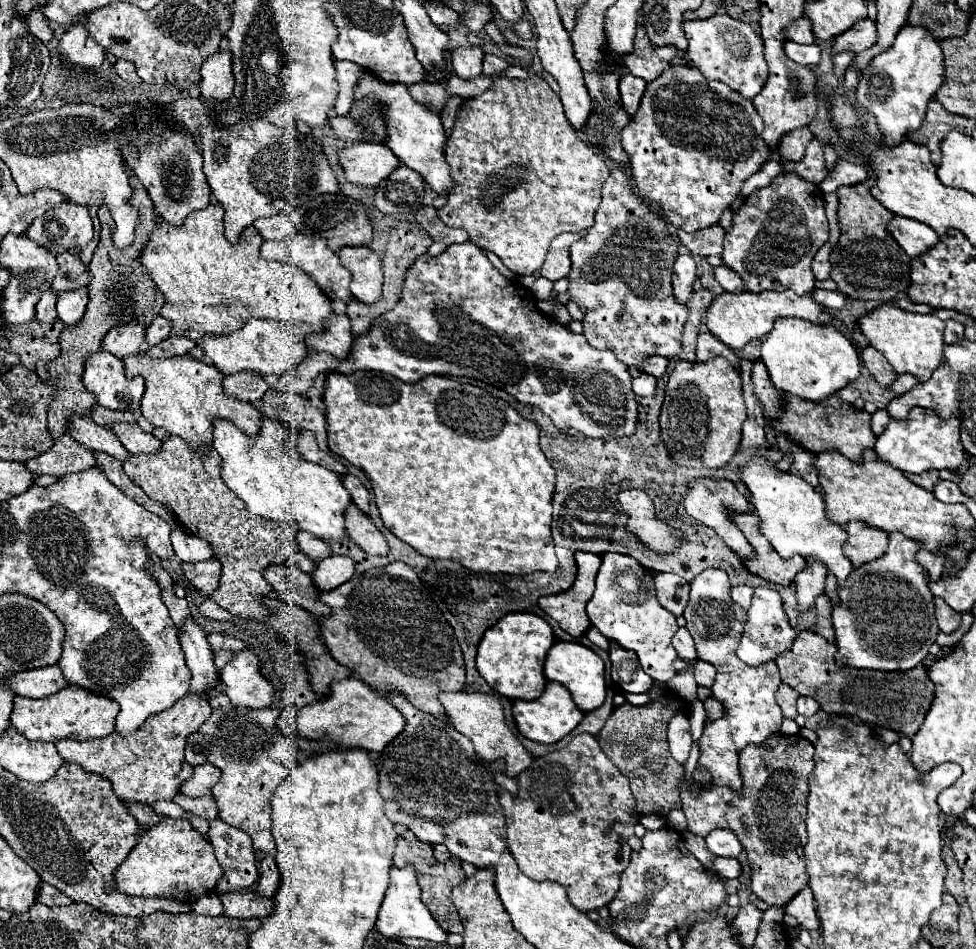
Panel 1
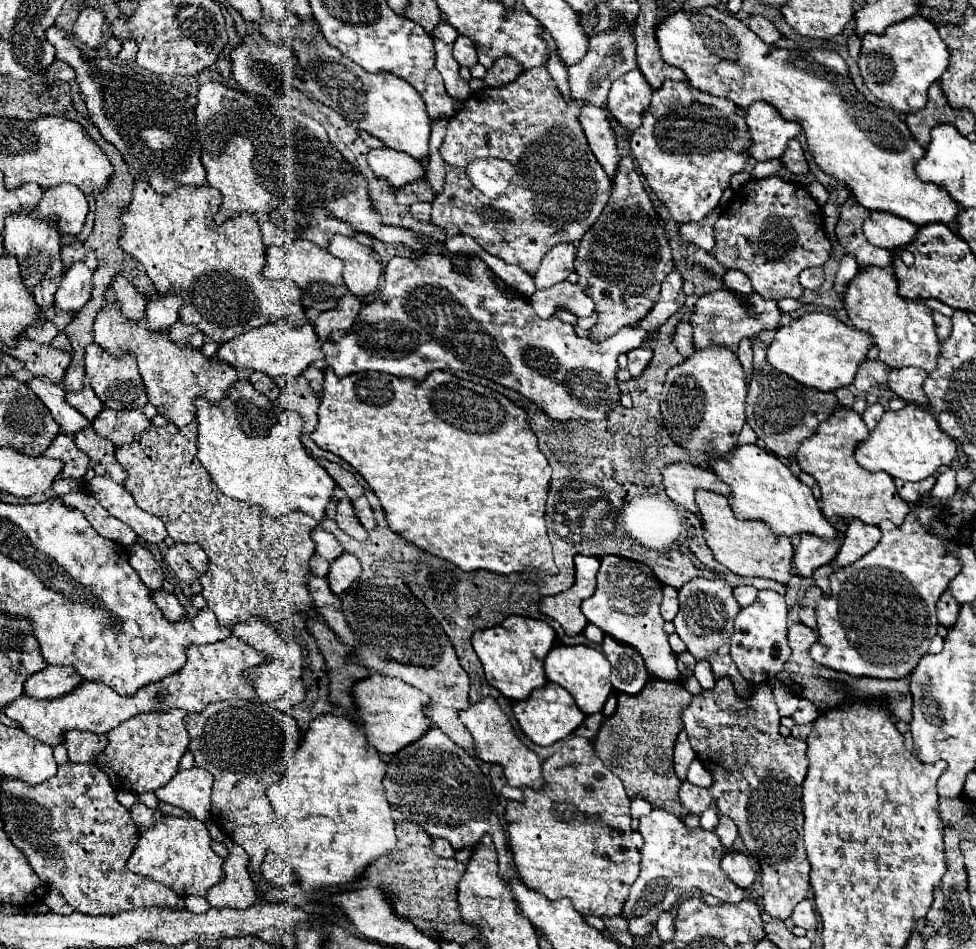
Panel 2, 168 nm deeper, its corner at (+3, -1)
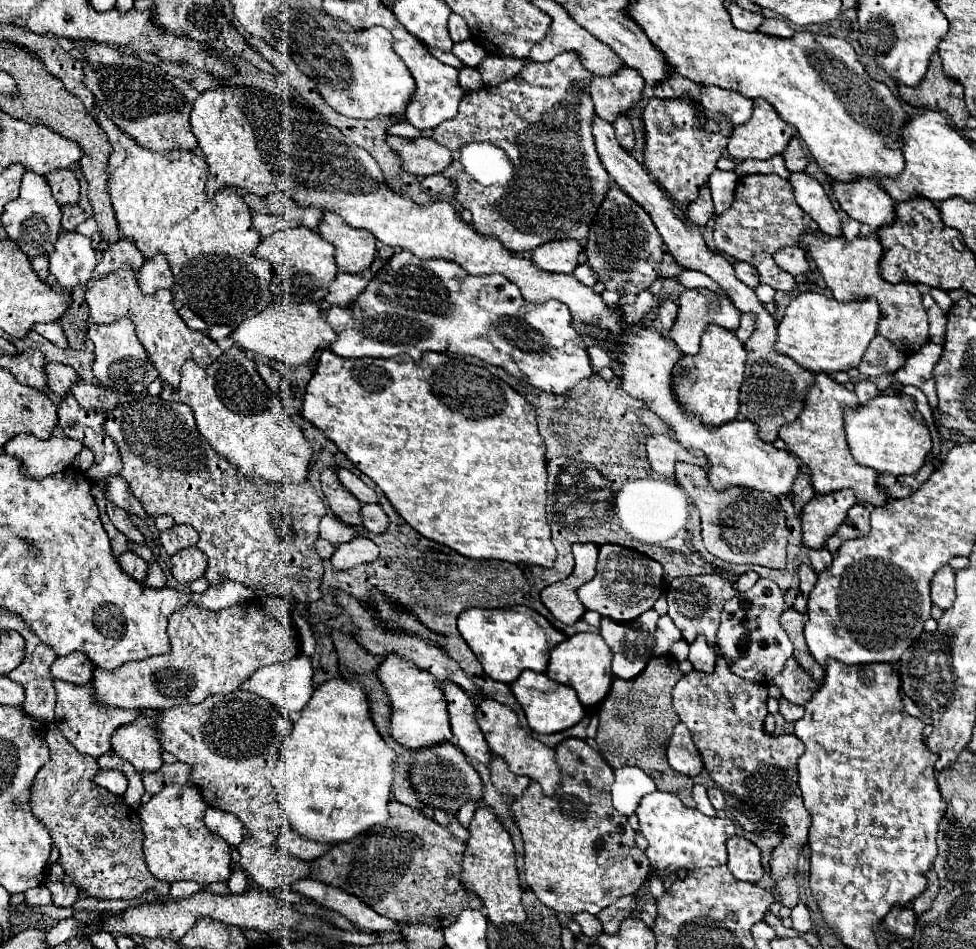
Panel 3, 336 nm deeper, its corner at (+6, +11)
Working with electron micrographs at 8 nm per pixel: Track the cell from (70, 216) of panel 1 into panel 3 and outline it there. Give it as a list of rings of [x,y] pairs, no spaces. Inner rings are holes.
[[[57,170],[53,174],[47,174],[45,180],[59,206],[79,202],[79,182],[71,170]]]

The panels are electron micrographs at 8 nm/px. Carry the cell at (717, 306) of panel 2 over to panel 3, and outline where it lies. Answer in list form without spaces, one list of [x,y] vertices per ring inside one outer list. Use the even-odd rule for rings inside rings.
[[[693,288],[693,290],[685,290],[679,296],[677,322],[673,324],[669,336],[681,348],[683,354],[697,354],[701,334],[705,334],[707,326],[717,324],[717,326],[727,328],[727,330],[737,330],[739,320],[741,320],[741,312],[733,306],[733,302],[725,294],[719,294],[719,292],[713,292],[713,290],[707,290],[707,288]]]

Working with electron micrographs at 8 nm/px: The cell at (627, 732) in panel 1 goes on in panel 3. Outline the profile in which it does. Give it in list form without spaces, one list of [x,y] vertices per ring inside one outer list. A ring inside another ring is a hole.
[[[671,654],[651,658],[645,670],[633,680],[615,678],[611,684],[611,692],[599,706],[599,728],[595,742],[601,756],[611,768],[637,766],[653,778],[659,792],[671,792],[679,796],[685,806],[691,808],[695,806],[691,796],[693,780],[685,774],[675,772],[665,758],[665,748],[669,744],[673,726],[679,722],[677,712],[671,704],[671,692],[681,678],[683,674]]]

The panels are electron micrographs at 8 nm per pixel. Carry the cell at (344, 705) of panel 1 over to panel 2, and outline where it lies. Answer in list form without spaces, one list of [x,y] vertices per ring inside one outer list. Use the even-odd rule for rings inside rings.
[[[372,672],[368,678],[354,684],[354,696],[366,738],[380,754],[400,752],[404,746],[410,746],[416,742],[416,738],[424,736],[434,726],[426,714],[426,708],[430,706],[428,694],[408,686],[398,678]]]

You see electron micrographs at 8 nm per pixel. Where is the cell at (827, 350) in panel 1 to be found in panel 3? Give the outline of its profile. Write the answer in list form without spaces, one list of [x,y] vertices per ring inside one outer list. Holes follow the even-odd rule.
[[[803,292],[791,300],[777,324],[779,338],[775,342],[775,350],[793,358],[799,366],[813,374],[835,374],[857,368],[865,348],[877,334],[877,320],[879,306],[873,298],[863,302],[837,302],[823,294]]]

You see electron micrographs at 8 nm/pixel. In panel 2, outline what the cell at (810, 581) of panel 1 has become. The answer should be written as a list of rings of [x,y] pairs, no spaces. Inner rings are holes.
[[[840,524],[836,528],[836,532],[838,532],[838,536],[832,542],[824,542],[822,538],[812,538],[812,534],[802,536],[800,546],[794,552],[794,564],[796,564],[796,570],[800,576],[810,578],[816,568],[834,560],[838,548],[840,548],[842,536],[846,532],[846,524]]]

